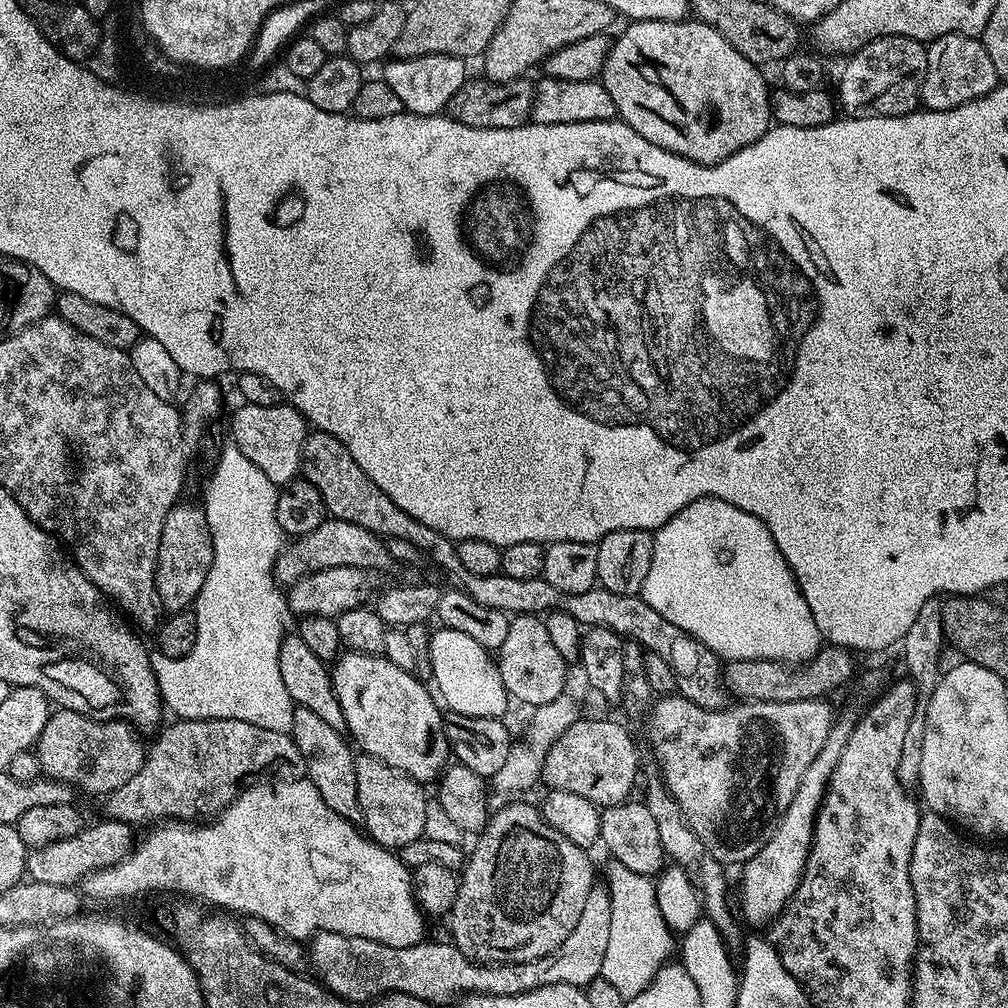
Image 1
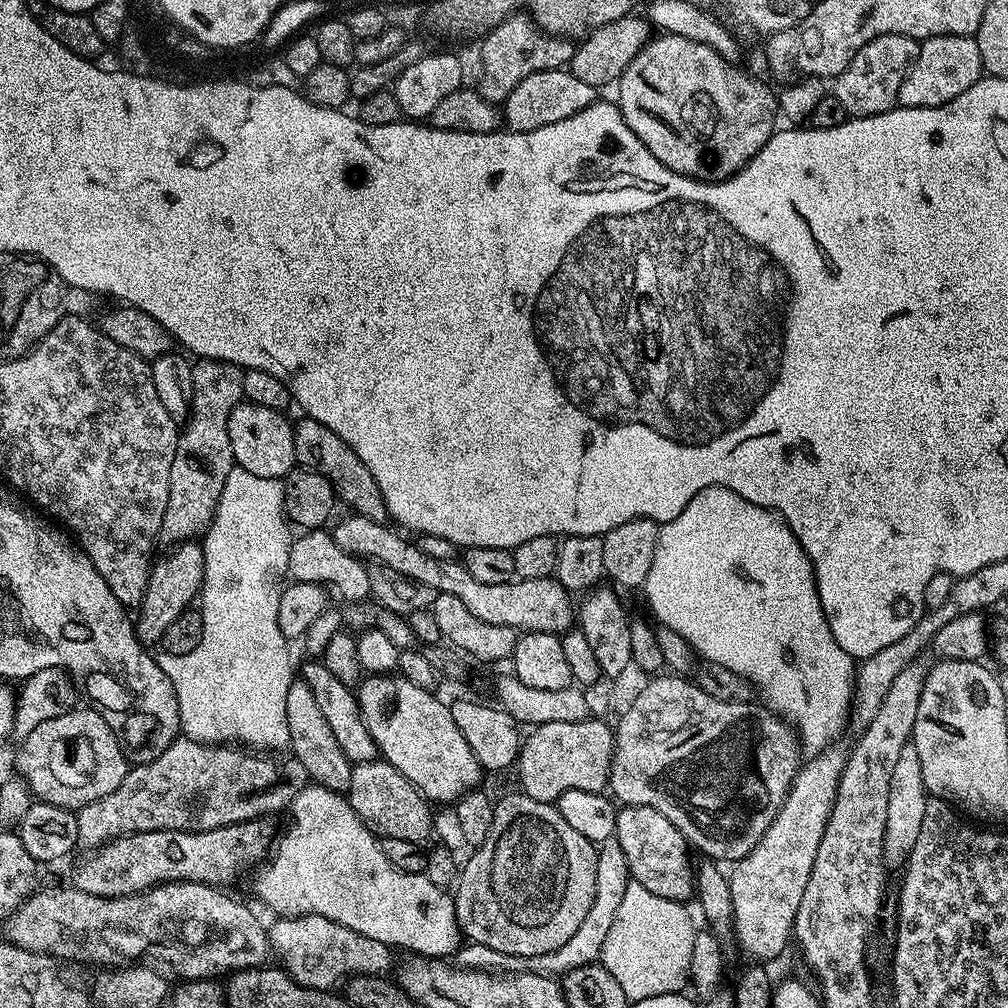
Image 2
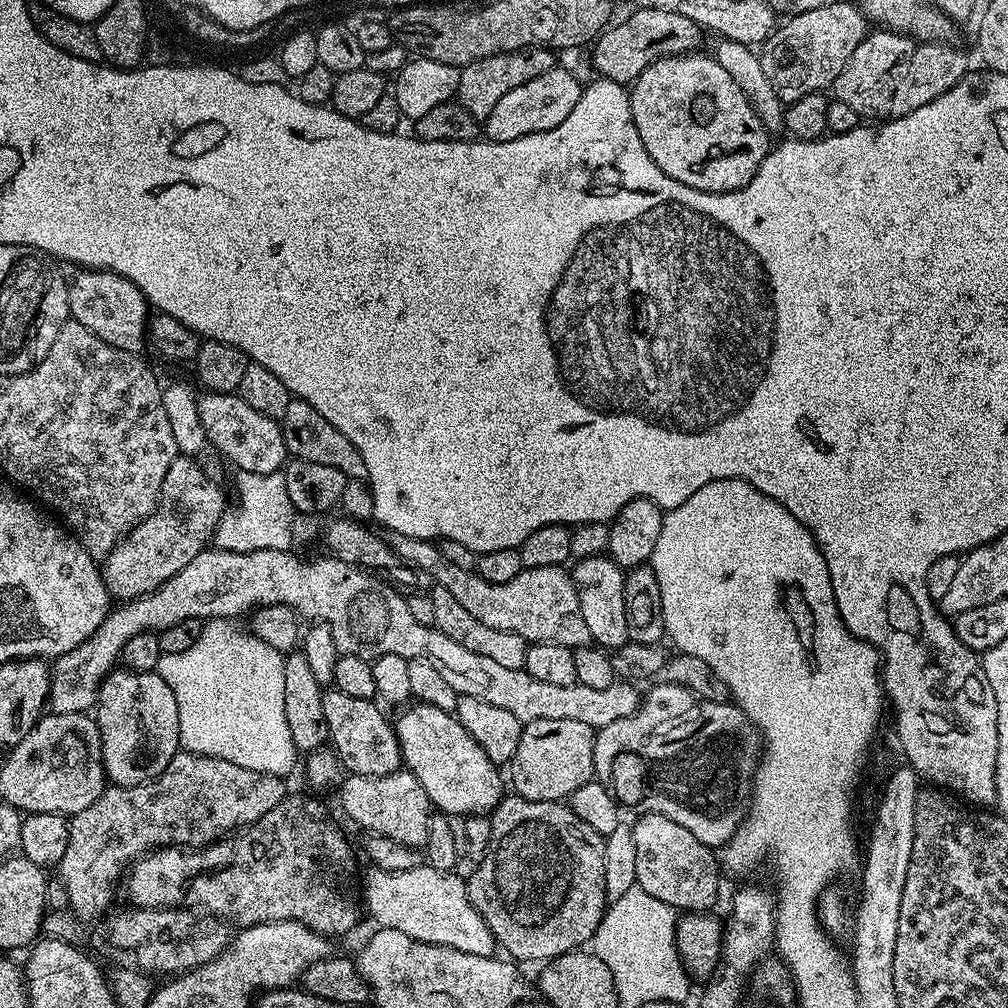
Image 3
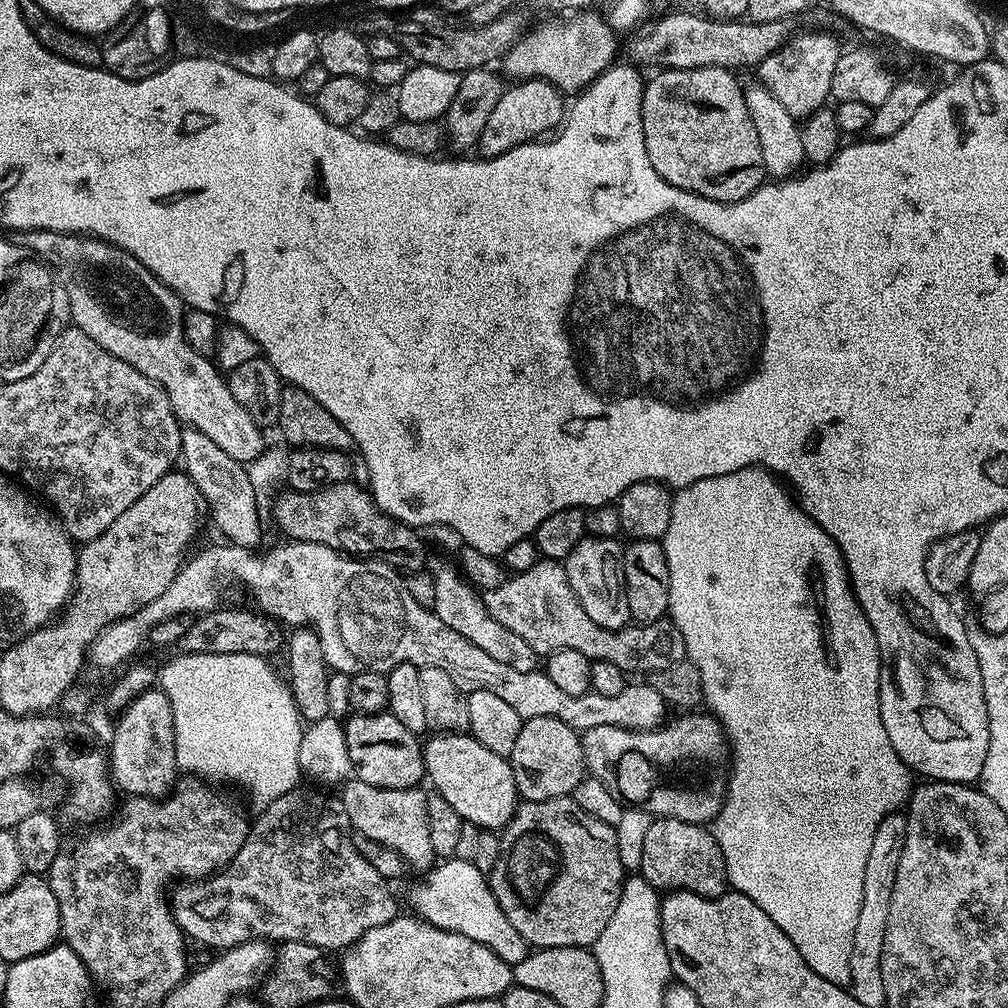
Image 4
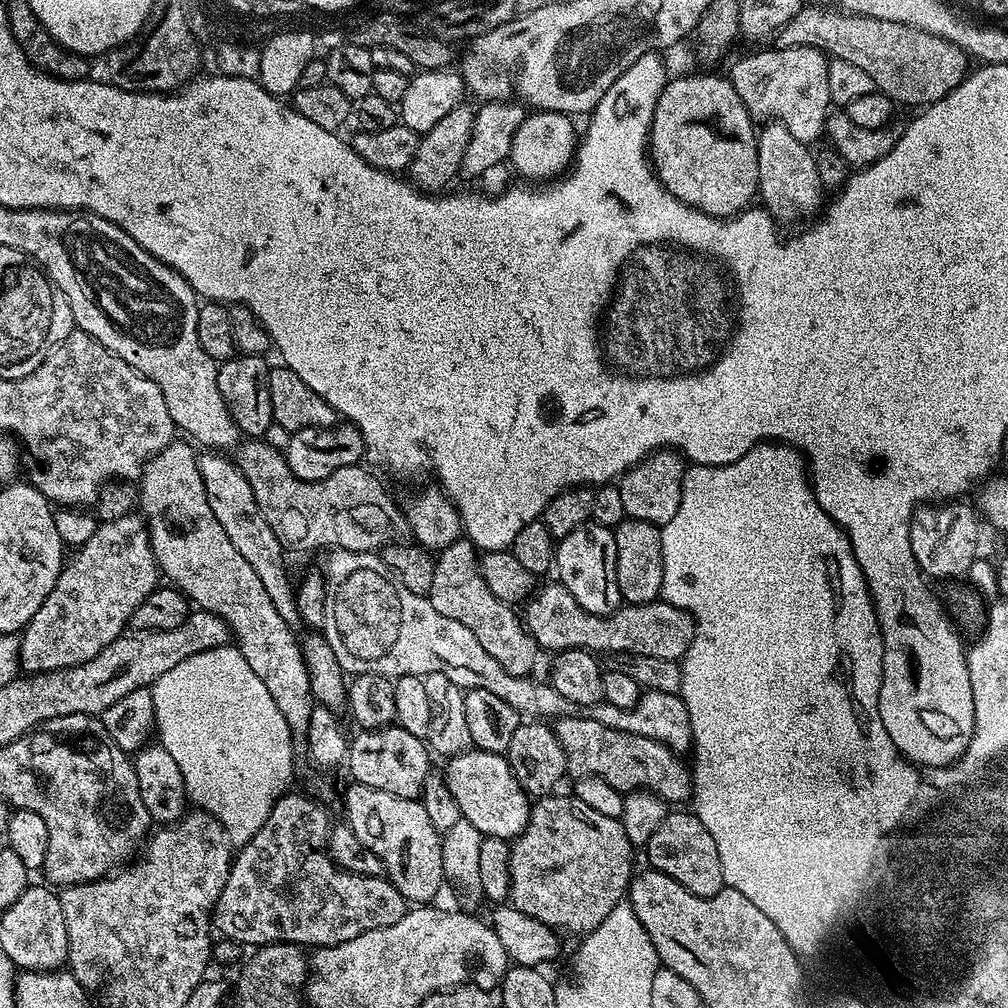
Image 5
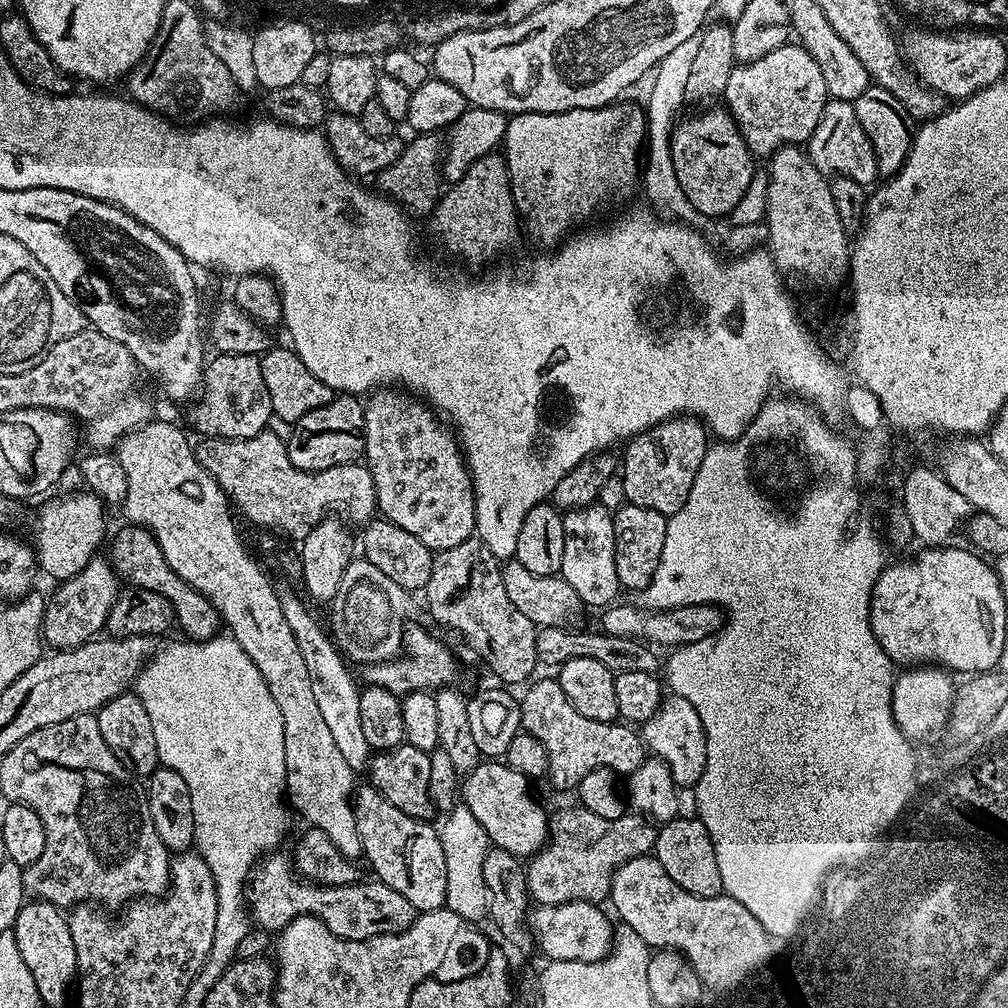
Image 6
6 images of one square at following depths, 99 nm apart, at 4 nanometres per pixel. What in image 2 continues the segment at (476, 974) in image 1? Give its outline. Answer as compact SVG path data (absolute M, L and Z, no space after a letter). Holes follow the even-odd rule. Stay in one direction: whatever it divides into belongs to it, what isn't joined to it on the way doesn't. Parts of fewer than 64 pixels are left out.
M613 838L603 840L597 847L598 875L594 881L594 906L590 906L590 914L582 921L582 926L574 933L574 938L566 942L558 950L550 950L550 954L541 956L511 956L502 954L502 950L490 950L490 946L465 943L454 953L454 960L461 968L476 968L479 972L494 972L497 974L511 974L513 972L533 972L539 976L560 978L565 973L587 964L594 964L600 960L602 946L606 946L606 937L610 934L610 926L614 926L614 914L618 914L618 906L622 897L626 895L626 886L630 882L626 854L622 854L622 846ZM285 916L275 921L276 925L271 925L268 928L268 937L272 943L272 955L282 965L282 968L287 972L290 979L294 982L301 984L302 987L312 987L320 989L335 989L335 984L343 985L345 982L352 979L354 976L382 976L391 973L392 968L392 956L394 956L393 949L389 948L388 945L378 942L374 938L366 938L366 934L358 934L354 930L350 930L346 926L342 926L338 922L330 922L330 918L322 918L321 916Z

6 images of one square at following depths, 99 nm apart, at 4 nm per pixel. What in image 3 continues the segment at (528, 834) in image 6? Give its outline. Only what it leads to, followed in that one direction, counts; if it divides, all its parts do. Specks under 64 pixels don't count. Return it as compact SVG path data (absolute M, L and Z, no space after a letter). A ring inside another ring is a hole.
M419 702L405 707L401 712L404 713L400 717L395 717L394 727L400 739L404 764L407 771L422 782L422 790L426 790L433 809L449 817L465 818L495 810L506 795L505 777L504 780L500 777L501 769L486 758L486 750L470 738L462 722L458 722L453 713L438 710L438 706Z

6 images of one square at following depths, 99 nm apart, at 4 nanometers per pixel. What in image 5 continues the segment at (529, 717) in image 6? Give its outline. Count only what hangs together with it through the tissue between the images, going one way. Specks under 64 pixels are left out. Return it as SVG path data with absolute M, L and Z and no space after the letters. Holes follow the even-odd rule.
M565 714L555 721L554 731L558 742L562 742L562 750L566 754L567 775L597 776L606 778L614 790L623 792L639 792L647 790L656 793L661 800L676 806L679 800L687 801L692 794L693 769L684 765L679 755L645 736L622 730L610 730L610 726L602 726L602 722L593 720L591 715L572 716Z

